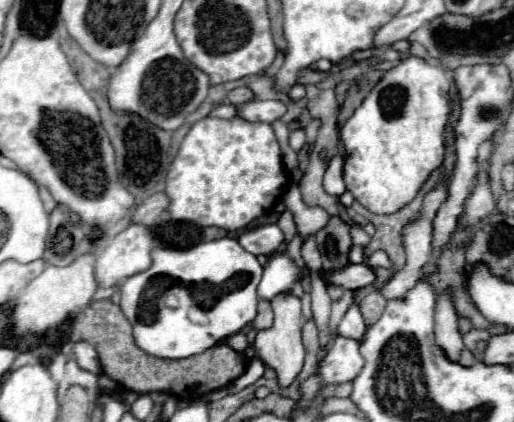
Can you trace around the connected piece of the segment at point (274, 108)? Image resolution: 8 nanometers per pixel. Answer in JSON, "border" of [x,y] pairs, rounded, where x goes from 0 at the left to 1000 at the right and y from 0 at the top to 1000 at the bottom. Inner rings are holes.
{"border":[[[527,235],[527,239],[484,239],[473,244],[473,282],[481,287],[516,287],[516,291],[531,291],[535,282],[551,277],[558,268],[558,249],[543,235]]]}

